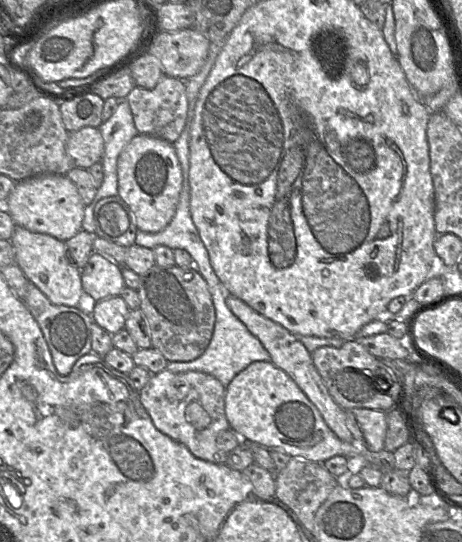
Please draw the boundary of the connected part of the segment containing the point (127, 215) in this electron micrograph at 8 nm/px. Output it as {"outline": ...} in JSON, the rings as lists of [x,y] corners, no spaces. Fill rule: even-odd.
{"outline":[[[118,196],[101,199],[94,208],[95,236],[128,248],[135,244],[135,215]]]}

